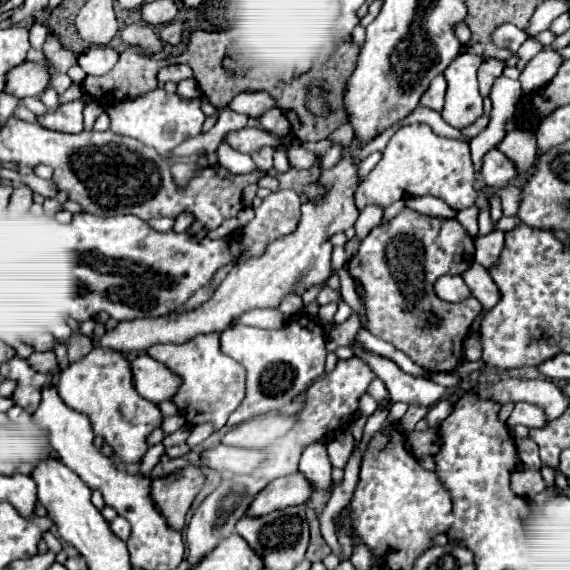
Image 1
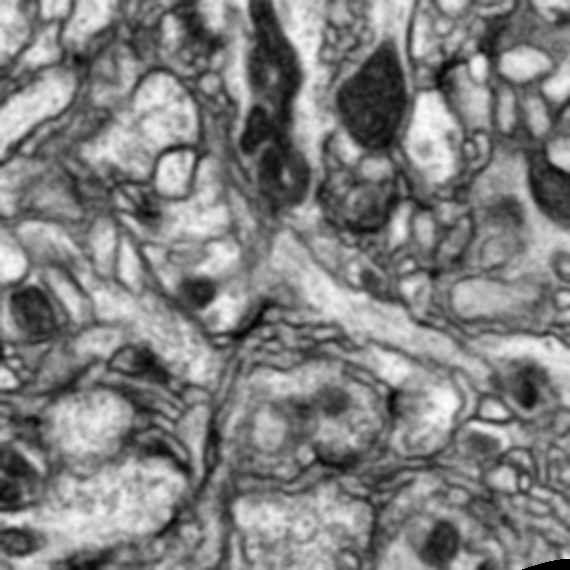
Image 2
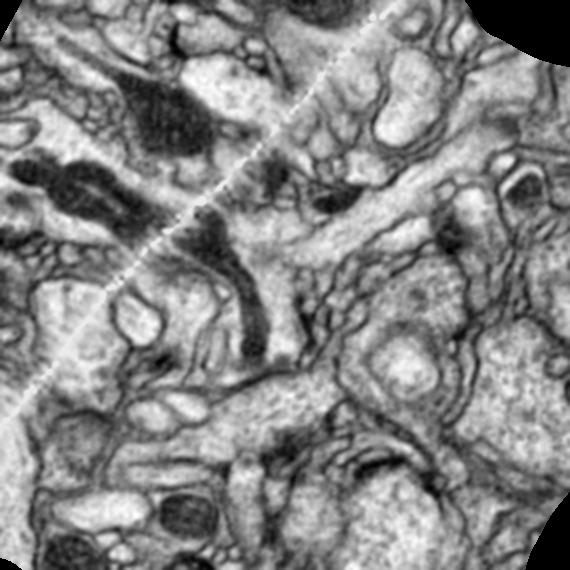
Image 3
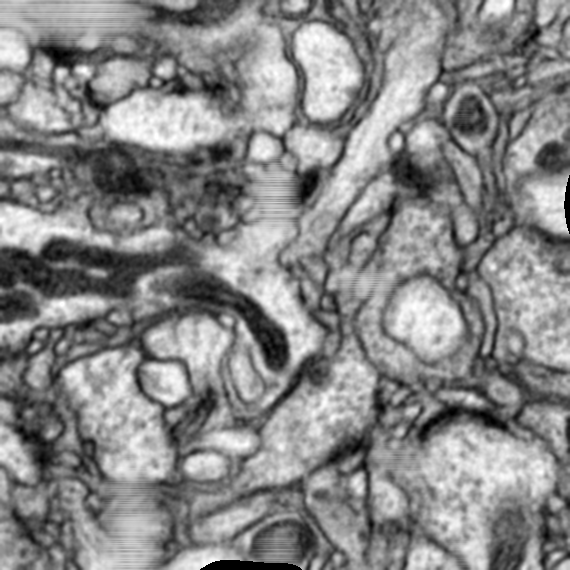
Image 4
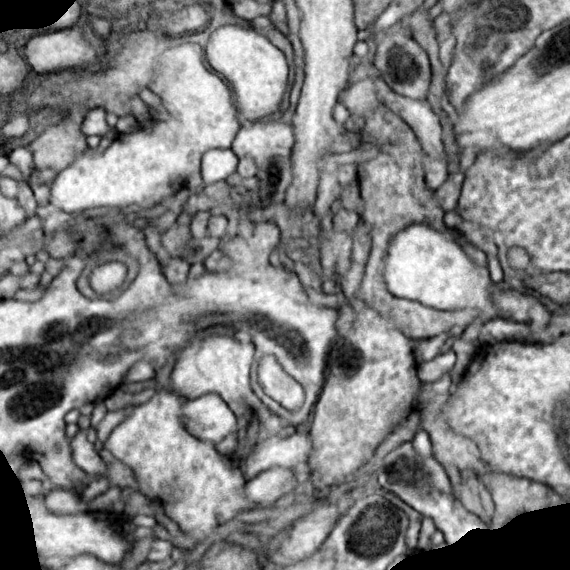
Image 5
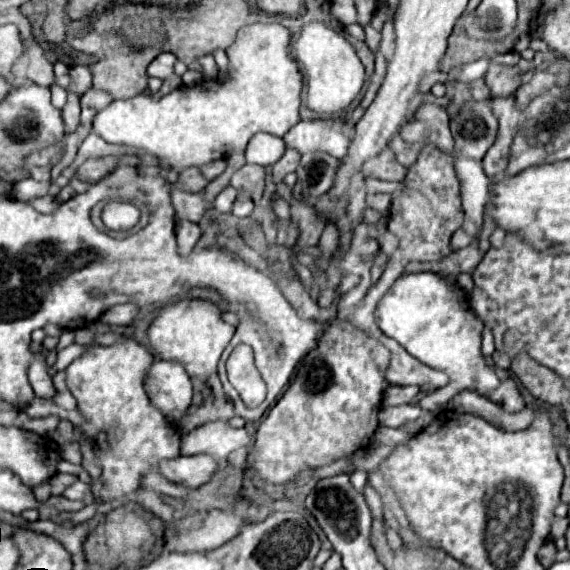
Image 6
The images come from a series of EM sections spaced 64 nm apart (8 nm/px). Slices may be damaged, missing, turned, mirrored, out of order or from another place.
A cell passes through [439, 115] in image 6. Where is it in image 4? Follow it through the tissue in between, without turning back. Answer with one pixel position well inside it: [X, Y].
[466, 169]

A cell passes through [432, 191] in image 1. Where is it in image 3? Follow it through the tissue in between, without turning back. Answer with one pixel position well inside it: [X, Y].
[466, 221]

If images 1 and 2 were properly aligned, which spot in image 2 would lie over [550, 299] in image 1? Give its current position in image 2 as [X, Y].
[305, 550]

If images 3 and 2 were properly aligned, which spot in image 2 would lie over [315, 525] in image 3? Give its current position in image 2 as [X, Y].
[86, 429]

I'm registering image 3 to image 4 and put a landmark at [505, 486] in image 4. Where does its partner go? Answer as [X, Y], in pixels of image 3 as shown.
[415, 551]

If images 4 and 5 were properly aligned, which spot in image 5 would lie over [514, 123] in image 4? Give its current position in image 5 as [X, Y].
[443, 53]

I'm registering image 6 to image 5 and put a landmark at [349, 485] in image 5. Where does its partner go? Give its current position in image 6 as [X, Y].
[275, 495]

